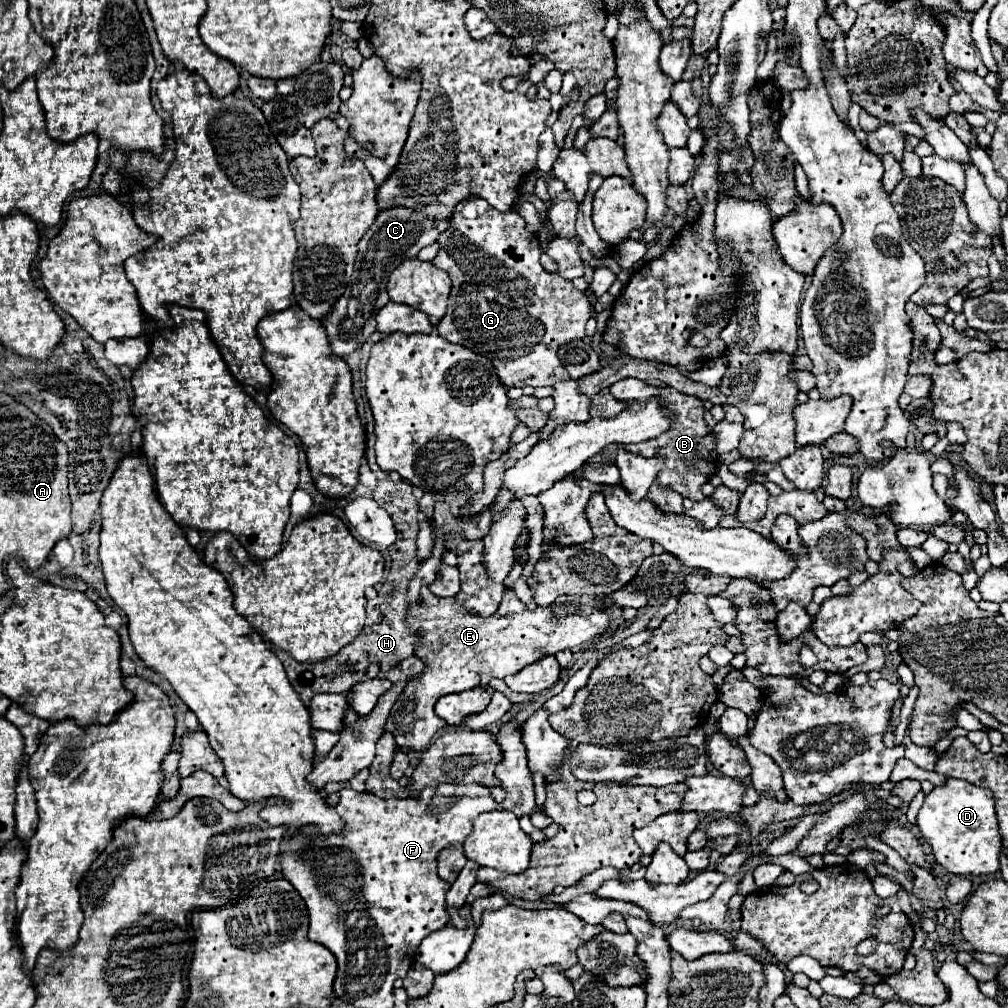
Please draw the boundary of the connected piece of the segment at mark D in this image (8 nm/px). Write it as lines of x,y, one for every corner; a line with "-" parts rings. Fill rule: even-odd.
949,778
947,784
935,786
917,814
921,836
929,842
935,860
959,876
983,876
999,870
1001,834
995,814
995,796
987,788
973,786
965,780

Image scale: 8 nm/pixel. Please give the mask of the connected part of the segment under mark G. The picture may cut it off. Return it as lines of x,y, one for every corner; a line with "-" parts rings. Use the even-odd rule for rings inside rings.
477,194
467,196
461,204
471,205
463,205
462,211
455,211
451,216
451,226
437,238
439,252
431,260
433,266
445,270
453,280
447,316
443,316
437,326
439,336
451,344
487,356
495,366
501,384
507,388
553,386
559,380
569,380
557,350
565,342
581,340
585,336
585,324
591,318
585,294
575,292
575,286
569,280
543,270
539,264
541,248
537,236
527,230
523,218
515,210
499,212

